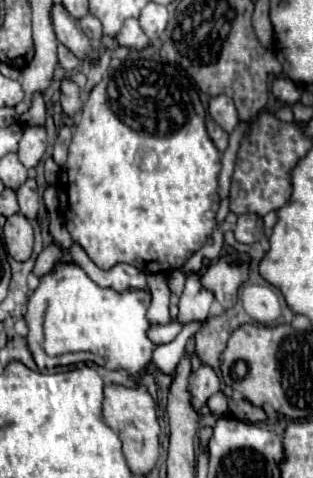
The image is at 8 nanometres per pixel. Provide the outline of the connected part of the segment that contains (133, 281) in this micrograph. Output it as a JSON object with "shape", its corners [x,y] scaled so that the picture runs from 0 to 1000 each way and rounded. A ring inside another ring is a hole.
{"shape":[[[230,508],[224,517],[224,533],[236,542],[236,550],[249,550],[275,575],[326,596],[326,600],[351,600],[351,605],[371,605],[371,609],[403,609],[415,600],[441,600],[441,605],[473,605],[466,596],[466,579],[454,567],[441,567],[428,554],[409,554],[409,550],[371,550],[358,563],[319,563],[294,550],[294,542],[275,533],[275,525],[249,513],[249,508]]]}

